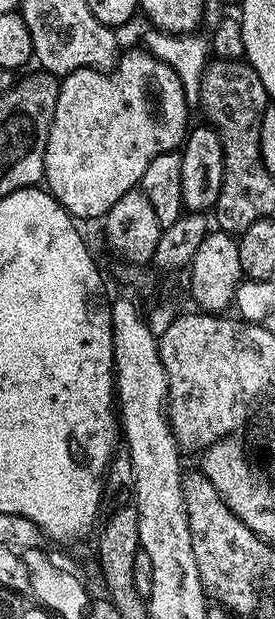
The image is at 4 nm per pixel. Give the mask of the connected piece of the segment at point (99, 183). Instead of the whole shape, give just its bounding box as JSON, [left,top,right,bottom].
[43,46,190,221]

